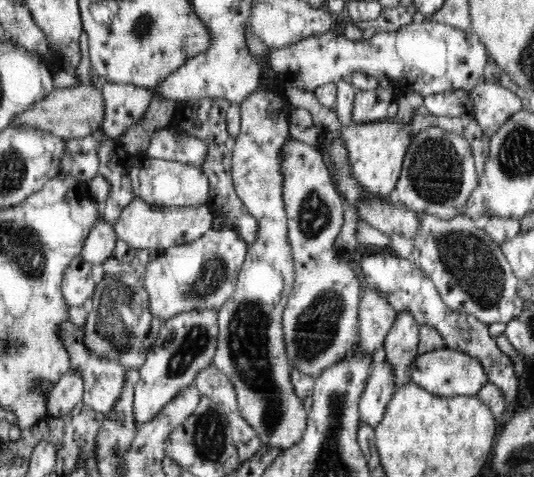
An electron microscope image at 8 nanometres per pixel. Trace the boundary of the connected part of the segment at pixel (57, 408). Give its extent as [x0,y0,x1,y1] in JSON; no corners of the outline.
[46,371,84,418]

